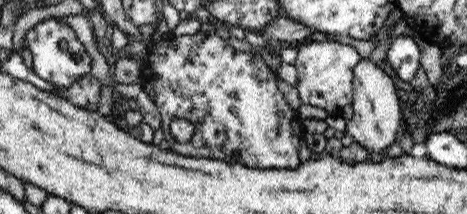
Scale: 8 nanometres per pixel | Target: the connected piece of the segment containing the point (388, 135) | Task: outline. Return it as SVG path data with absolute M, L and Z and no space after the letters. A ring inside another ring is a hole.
M361 59L353 69L353 117L346 123L346 135L351 135L354 141L362 145L369 156L369 160L381 161L385 151L393 145L402 130L401 110L399 110L399 96L393 79L371 60Z

